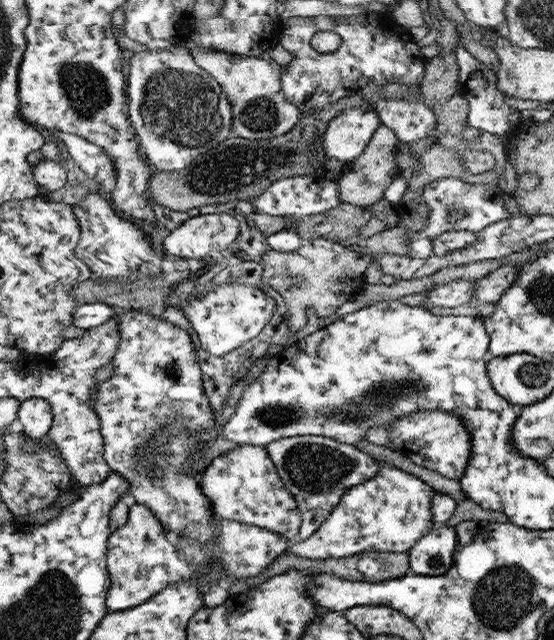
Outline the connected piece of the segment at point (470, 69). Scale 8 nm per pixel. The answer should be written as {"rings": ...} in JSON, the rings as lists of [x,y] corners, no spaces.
{"rings":[[[459,39],[456,48],[457,64],[459,65],[459,91],[470,105],[467,121],[470,127],[503,135],[510,130],[509,117],[515,109],[506,103],[506,95],[499,91],[494,75],[488,75],[484,65],[480,63],[467,49],[463,48]]]}

